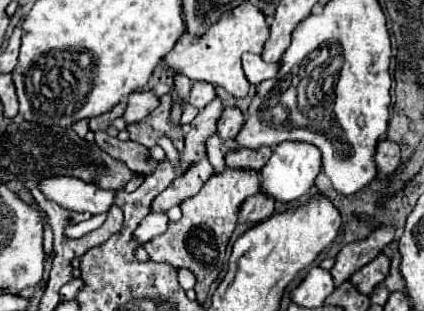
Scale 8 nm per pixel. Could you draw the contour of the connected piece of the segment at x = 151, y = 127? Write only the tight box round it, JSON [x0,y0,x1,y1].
[128,94,184,150]

